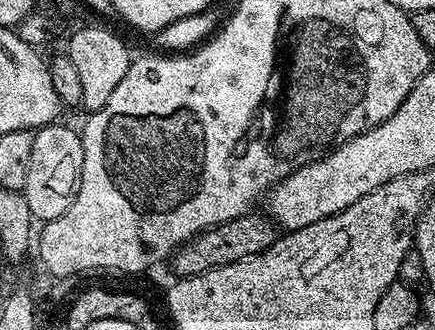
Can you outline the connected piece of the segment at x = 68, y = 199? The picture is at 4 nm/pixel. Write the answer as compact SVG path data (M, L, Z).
M63 122L49 123L32 136L30 169L26 169L26 185L22 194L30 207L33 220L47 221L62 217L76 200L82 177L84 140L81 132L72 127L63 127Z

